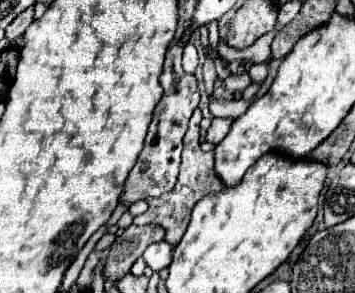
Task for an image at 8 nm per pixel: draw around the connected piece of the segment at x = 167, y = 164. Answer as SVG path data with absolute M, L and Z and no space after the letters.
M177 42L167 50L163 74L161 74L161 86L163 86L163 98L155 106L153 112L153 122L149 126L145 146L125 182L123 188L123 200L125 204L133 204L135 200L143 200L147 196L161 196L169 192L175 186L177 172L179 172L179 158L181 158L181 148L183 148L183 136L187 132L189 118L193 110L199 104L199 88L197 88L197 78L193 74L185 74L181 68L181 54L183 54L183 44Z

